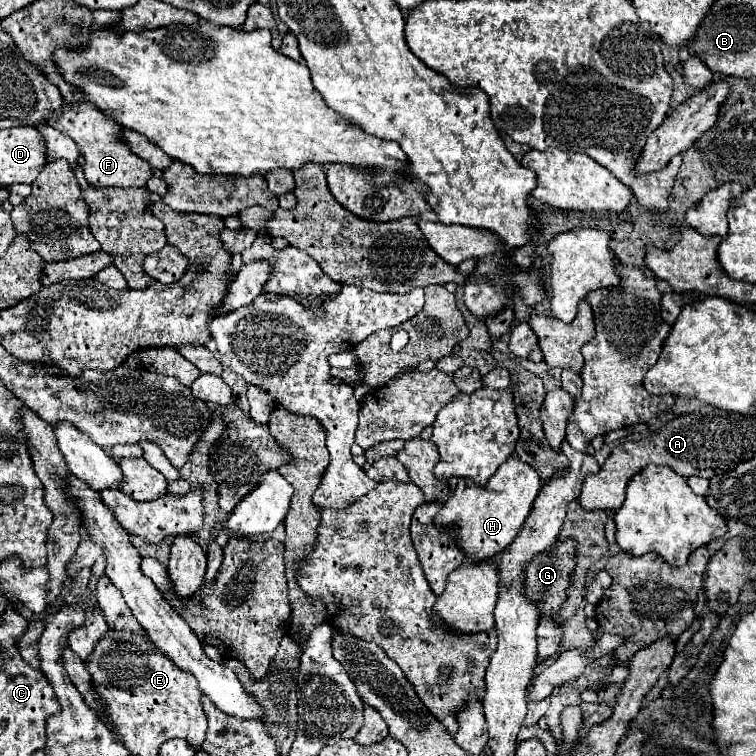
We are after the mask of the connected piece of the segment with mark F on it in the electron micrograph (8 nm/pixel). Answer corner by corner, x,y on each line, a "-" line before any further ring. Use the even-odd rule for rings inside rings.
88,101
80,105
64,105
62,115
52,119
50,125
60,133
72,137
80,147
80,153
86,157
83,173
86,181
94,187
144,187
146,181
152,177
152,167
134,155
128,145
122,141
122,127
106,117
100,109
90,105

